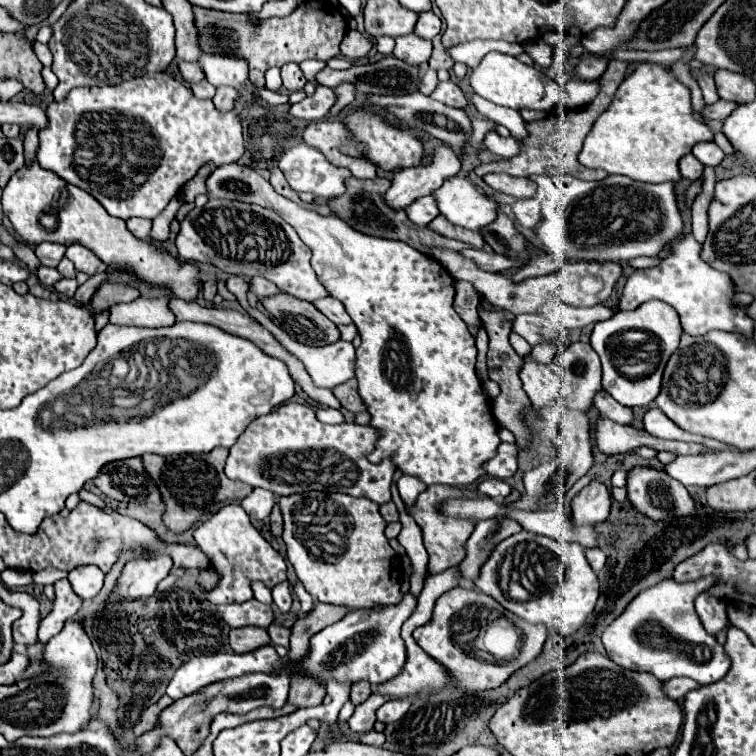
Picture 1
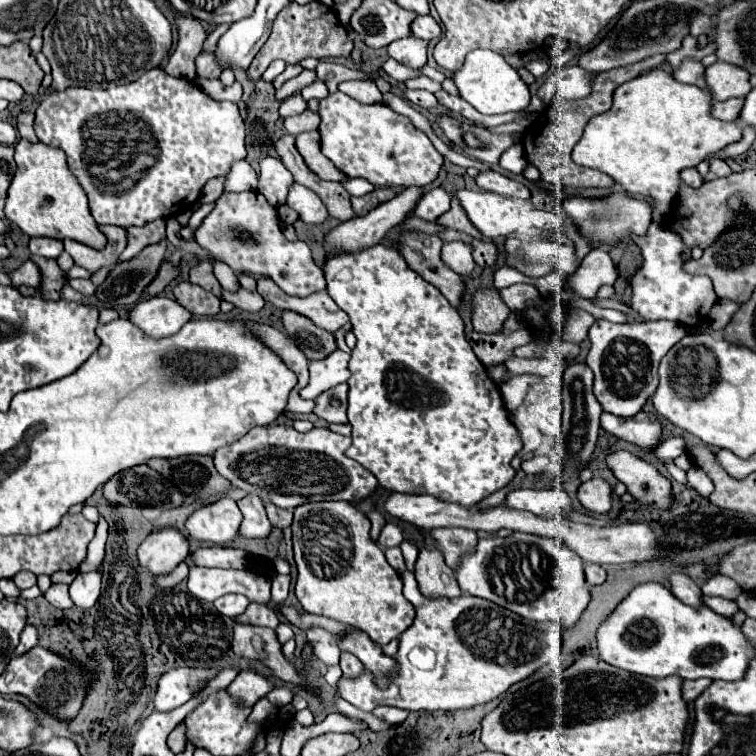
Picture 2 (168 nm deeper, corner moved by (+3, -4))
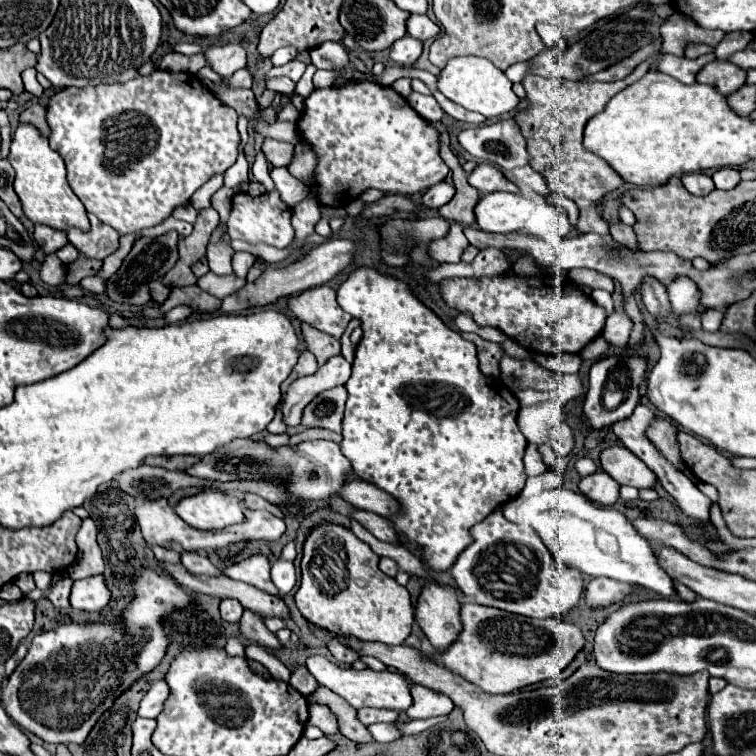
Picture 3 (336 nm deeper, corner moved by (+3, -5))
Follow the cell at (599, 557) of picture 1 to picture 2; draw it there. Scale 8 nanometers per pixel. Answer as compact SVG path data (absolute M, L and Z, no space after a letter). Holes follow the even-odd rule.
M587 563L585 565L585 577L587 577L587 583L589 585L601 585L607 577L605 569L601 565L595 565L595 563Z

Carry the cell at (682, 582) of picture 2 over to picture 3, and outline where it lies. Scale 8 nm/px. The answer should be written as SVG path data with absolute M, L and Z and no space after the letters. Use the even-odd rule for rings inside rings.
M561 486L561 488L545 490L533 498L521 498L517 514L519 518L525 518L531 524L531 528L539 534L543 544L551 550L553 558L563 568L577 568L581 574L589 578L605 576L619 582L637 584L665 598L675 596L671 578L655 562L651 544L615 508L593 504L583 494L571 492ZM527 504L533 508L533 512L527 512L529 508Z

